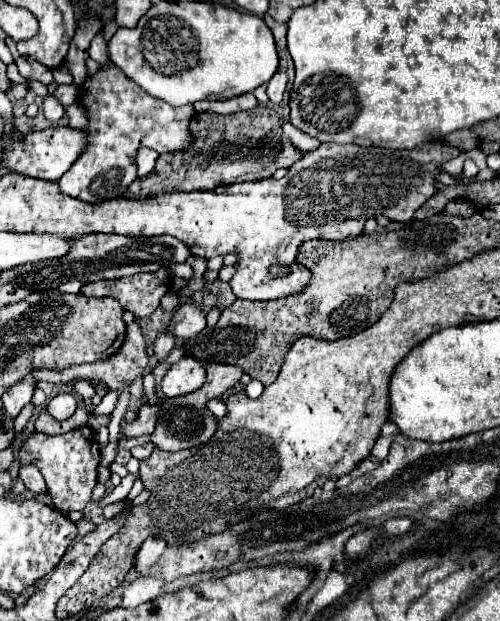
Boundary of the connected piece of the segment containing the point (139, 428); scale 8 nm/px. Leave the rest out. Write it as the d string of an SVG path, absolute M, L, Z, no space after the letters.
M144 404L144 406L140 408L140 412L138 412L138 418L124 428L124 434L126 434L126 436L152 434L154 428L156 428L156 422L158 422L158 418L160 418L160 412L162 412L160 406L148 406L148 404Z

